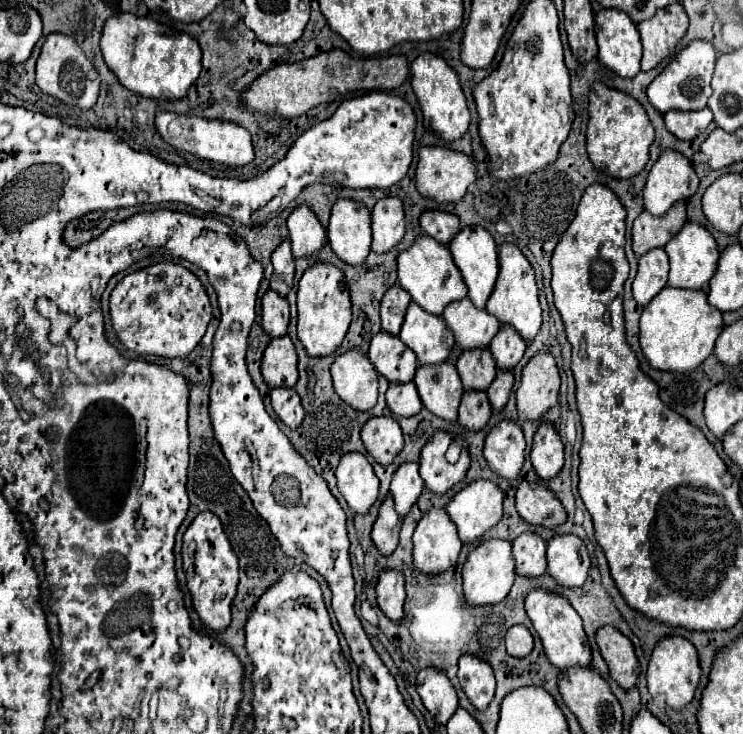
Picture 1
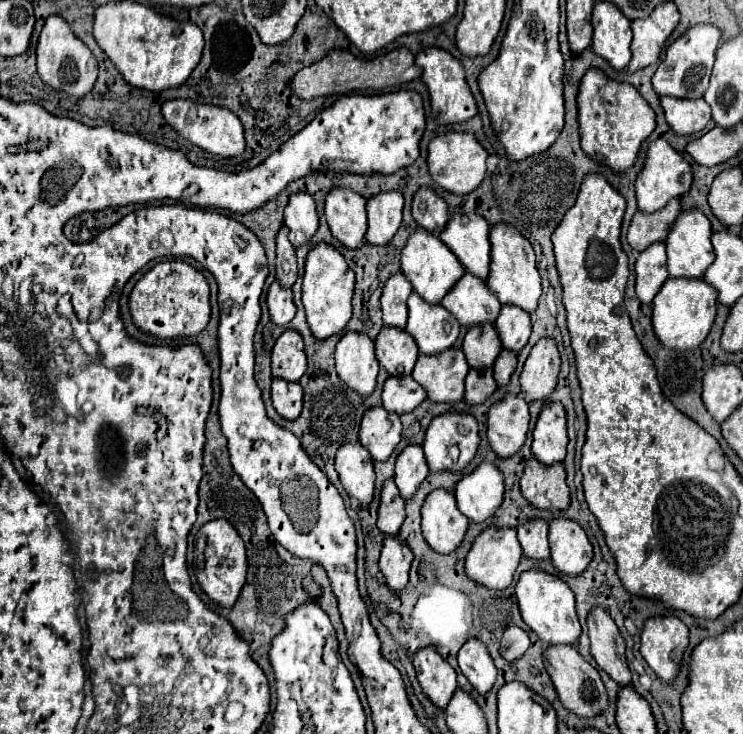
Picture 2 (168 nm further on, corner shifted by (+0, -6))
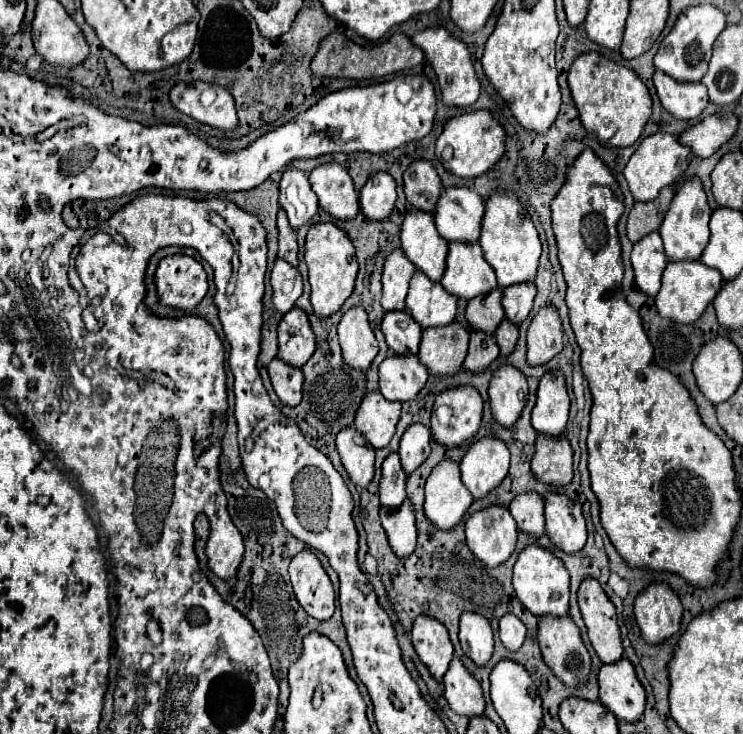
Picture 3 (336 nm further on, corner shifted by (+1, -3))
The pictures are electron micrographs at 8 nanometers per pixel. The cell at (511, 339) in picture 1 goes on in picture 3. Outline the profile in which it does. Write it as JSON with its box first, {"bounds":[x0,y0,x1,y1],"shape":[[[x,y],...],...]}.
{"bounds":[503,283,537,325],"shape":[[[517,283],[517,287],[505,287],[503,289],[503,307],[505,307],[505,317],[517,325],[525,321],[533,307],[537,287],[535,283]]]}

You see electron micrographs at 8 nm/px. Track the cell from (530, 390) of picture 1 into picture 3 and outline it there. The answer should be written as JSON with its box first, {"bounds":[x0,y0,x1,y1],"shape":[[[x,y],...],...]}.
{"bounds":[527,305,563,365],"shape":[[[545,305],[533,317],[527,331],[527,361],[541,365],[553,359],[563,349],[563,331],[559,311],[553,305]]]}

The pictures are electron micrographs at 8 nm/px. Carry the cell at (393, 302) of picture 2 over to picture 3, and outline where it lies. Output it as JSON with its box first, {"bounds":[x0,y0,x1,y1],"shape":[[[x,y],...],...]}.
{"bounds":[381,249,415,311],"shape":[[[397,249],[393,255],[385,259],[383,265],[383,299],[381,305],[385,311],[403,311],[409,281],[415,273],[413,263],[409,263],[407,255]]]}

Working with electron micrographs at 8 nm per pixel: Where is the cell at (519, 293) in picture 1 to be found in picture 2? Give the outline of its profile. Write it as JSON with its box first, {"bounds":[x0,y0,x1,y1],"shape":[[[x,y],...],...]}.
{"bounds":[488,224,540,314],"shape":[[[496,224],[490,230],[490,242],[492,242],[492,262],[488,276],[490,292],[494,292],[502,304],[512,304],[526,310],[528,314],[534,314],[540,298],[540,274],[536,270],[536,258],[530,242],[516,228],[504,224]]]}

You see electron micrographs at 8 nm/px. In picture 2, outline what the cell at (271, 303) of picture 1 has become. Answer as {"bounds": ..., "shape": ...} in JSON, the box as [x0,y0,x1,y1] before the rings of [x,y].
{"bounds":[266,282,296,326],"shape":[[[272,282],[266,302],[270,310],[270,320],[276,326],[286,326],[296,314],[296,306],[292,302],[292,290],[282,288],[278,282]]]}

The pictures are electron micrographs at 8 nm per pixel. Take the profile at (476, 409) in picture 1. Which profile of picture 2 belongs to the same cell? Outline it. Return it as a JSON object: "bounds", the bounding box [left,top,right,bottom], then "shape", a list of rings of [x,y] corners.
{"bounds":[464,370,496,406],"shape":[[[470,370],[466,376],[466,392],[464,402],[468,406],[476,406],[486,402],[496,390],[496,382],[492,378],[492,370]]]}

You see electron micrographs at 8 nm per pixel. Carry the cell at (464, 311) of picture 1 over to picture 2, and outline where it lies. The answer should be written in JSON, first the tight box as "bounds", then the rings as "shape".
{"bounds":[442,272,502,328],"shape":[[[468,272],[444,296],[442,306],[450,314],[454,314],[460,326],[466,326],[466,328],[494,324],[502,310],[502,304],[488,290],[488,286]]]}

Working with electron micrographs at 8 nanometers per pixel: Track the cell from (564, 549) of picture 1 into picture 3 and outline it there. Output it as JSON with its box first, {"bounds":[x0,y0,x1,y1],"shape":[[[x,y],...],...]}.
{"bounds":[545,493,587,551],"shape":[[[549,493],[545,497],[545,529],[561,551],[581,551],[587,541],[581,503],[569,499],[565,493]]]}

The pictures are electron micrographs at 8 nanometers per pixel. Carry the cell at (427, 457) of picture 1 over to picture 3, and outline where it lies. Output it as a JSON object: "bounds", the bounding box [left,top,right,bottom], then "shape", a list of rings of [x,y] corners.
{"bounds":[431,385,483,447],"shape":[[[459,385],[453,389],[445,389],[437,395],[435,407],[447,405],[453,411],[449,425],[441,425],[435,417],[431,419],[433,439],[445,447],[457,447],[459,443],[473,437],[481,423],[483,399],[479,391],[471,385]]]}

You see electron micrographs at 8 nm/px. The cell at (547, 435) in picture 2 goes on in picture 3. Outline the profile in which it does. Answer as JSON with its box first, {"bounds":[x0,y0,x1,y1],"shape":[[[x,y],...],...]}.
{"bounds":[533,371,569,435],"shape":[[[549,371],[541,377],[537,387],[537,403],[533,407],[533,427],[537,433],[563,435],[569,415],[569,395],[565,375],[561,371]]]}

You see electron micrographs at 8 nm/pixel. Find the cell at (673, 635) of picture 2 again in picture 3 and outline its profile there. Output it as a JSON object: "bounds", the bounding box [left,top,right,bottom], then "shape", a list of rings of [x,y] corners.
{"bounds":[633,583,683,643],"shape":[[[651,583],[637,595],[633,607],[645,641],[661,643],[679,631],[683,605],[667,583]]]}

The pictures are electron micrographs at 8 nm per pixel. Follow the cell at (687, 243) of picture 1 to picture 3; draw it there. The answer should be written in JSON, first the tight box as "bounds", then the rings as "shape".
{"bounds":[659,177,711,261],"shape":[[[699,177],[687,179],[675,193],[673,203],[669,211],[665,213],[665,219],[659,227],[661,239],[665,243],[665,255],[669,261],[681,261],[681,259],[699,259],[707,241],[709,241],[709,217],[711,209],[707,203],[707,195],[703,191],[703,183]]]}

